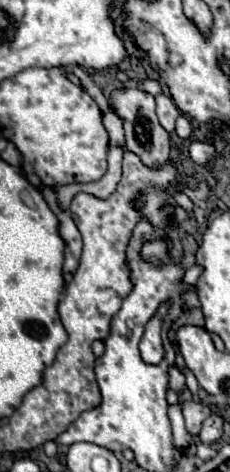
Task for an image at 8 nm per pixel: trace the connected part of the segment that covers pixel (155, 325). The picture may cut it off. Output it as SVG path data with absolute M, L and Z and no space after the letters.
M170 301L162 303L162 307L158 307L158 315L154 315L154 319L150 319L150 323L146 323L146 331L142 335L142 343L140 343L140 355L144 363L150 365L158 365L164 359L164 345L162 345L162 337L160 337L160 329L162 329L162 321L166 317L170 309Z

